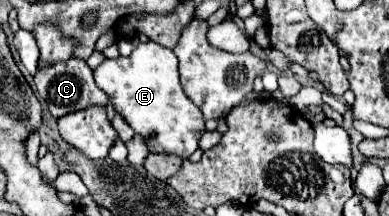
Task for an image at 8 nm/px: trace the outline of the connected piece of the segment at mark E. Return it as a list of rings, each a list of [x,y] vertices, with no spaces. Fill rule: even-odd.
[[[145,41],[139,43],[129,57],[107,59],[95,69],[95,83],[109,95],[117,113],[125,117],[137,135],[143,135],[151,153],[173,153],[189,157],[205,133],[205,117],[201,109],[183,93],[179,85],[177,57],[171,49]]]

